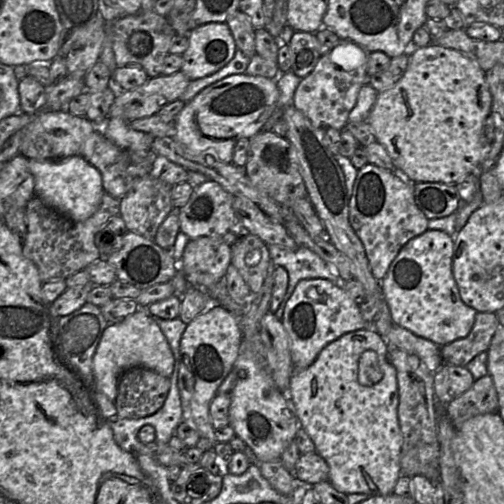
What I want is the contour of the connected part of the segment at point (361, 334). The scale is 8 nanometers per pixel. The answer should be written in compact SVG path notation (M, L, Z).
M360 329L348 332L327 344L314 362L304 369L295 369L290 380L290 398L300 426L307 432L315 445L315 451L329 466L329 481L333 486L347 495L353 493L368 493L371 495L392 494L401 472L400 458L402 453L403 436L398 419L398 382L395 367L389 360L388 343L374 329Z

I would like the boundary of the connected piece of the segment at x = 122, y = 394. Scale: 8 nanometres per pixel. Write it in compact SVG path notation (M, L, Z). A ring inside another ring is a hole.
M133 367L122 373L114 400L121 418L137 419L155 413L165 402L170 378L151 369Z

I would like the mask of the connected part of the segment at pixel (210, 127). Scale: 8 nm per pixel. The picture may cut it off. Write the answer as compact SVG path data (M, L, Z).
M244 74L229 75L200 91L175 117L174 139L189 153L232 163L236 143L256 135L279 98L276 79Z

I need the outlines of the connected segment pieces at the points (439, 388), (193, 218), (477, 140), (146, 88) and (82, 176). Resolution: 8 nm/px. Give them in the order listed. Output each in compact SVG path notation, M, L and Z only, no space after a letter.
M443 363L434 373L434 393L437 402L447 405L474 384L475 379L466 367Z
M207 180L195 187L188 202L177 210L179 213L180 231L186 234L190 240L199 237L211 237L221 240L228 245L233 245L242 234L246 233L234 212L232 206L233 197L221 185L212 180Z
M430 44L422 48L412 47L410 50L406 50L406 53L403 54L410 55L408 67L404 75L393 87L378 93L376 102L370 111L367 122L373 129L376 142L380 143L390 156L395 167L395 171L398 171L408 182L441 182L457 185L469 174L476 172L477 169L479 169L482 160L485 158L490 149L490 144L484 137L484 123L487 116L491 112L492 95L489 85L486 82L485 71L483 71L476 62L469 59L459 51L445 48L436 44Z
M181 71L149 78L138 88L119 92L108 117L120 117L129 122L157 114L163 106L179 99L189 82Z
M81 155L57 161L29 159L28 167L34 177L34 194L46 206L76 222L88 219L99 208L105 193L101 173Z

